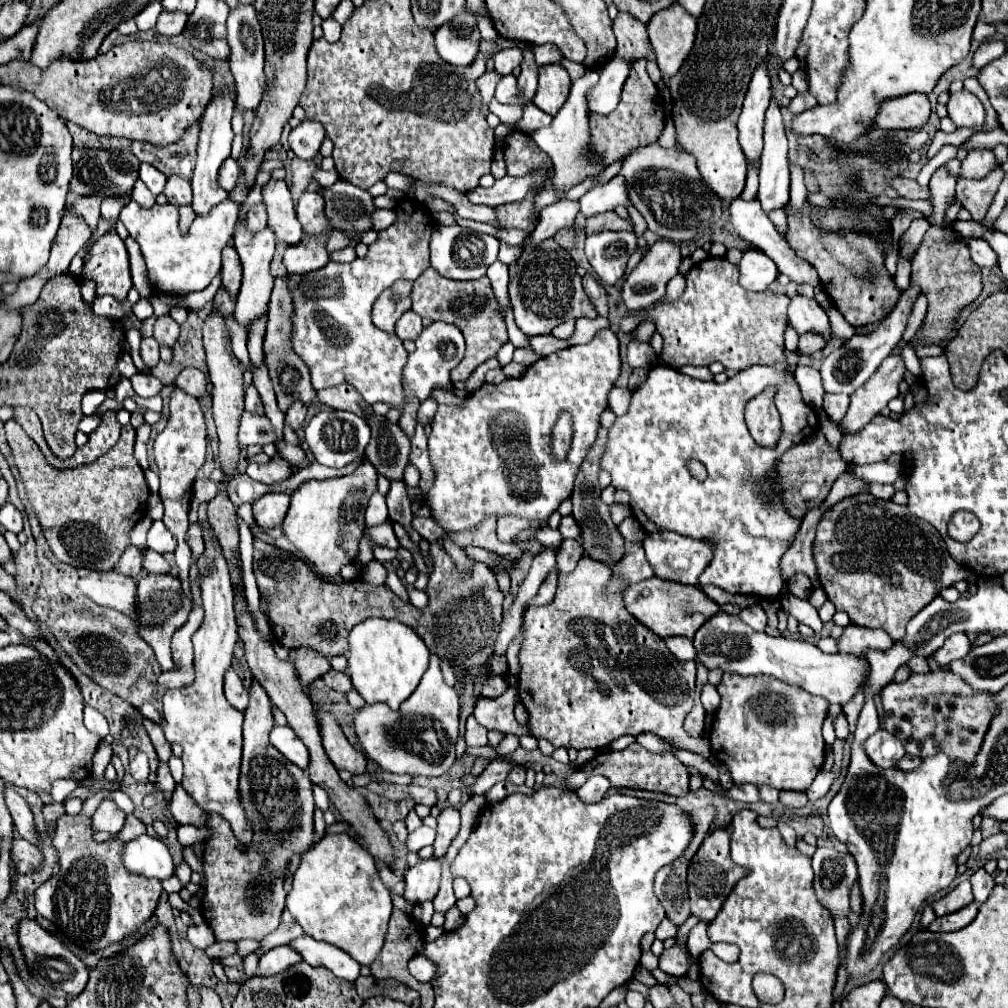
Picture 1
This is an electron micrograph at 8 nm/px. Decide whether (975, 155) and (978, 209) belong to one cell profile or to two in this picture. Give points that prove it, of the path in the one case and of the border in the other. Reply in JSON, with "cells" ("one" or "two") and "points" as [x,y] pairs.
{"cells":"two","points":[[960,177],[969,179],[980,179],[984,176],[987,176],[988,172],[991,172],[994,168],[997,168],[999,165]]}

